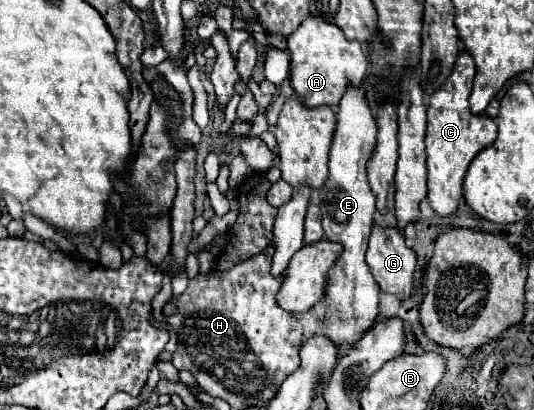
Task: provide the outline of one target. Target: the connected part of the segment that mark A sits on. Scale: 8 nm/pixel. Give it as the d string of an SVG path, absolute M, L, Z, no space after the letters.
M308 16L288 36L288 50L292 56L290 78L292 78L294 92L300 96L300 100L308 108L316 108L322 104L336 106L340 102L348 82L360 84L368 70L368 56L366 56L362 44L354 42L354 40L346 40L342 30L338 30L338 26L334 26L322 18L316 18L316 16Z

